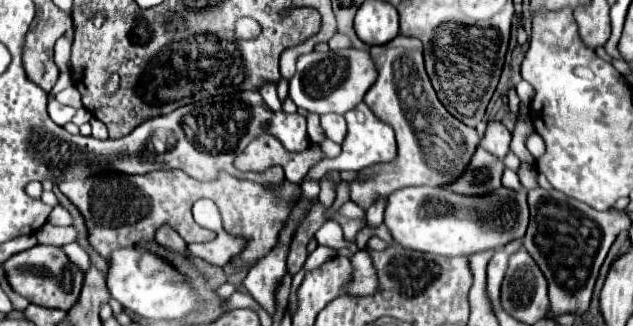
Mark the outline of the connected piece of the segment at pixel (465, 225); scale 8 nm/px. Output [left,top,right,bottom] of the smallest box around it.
[384,186,528,256]

